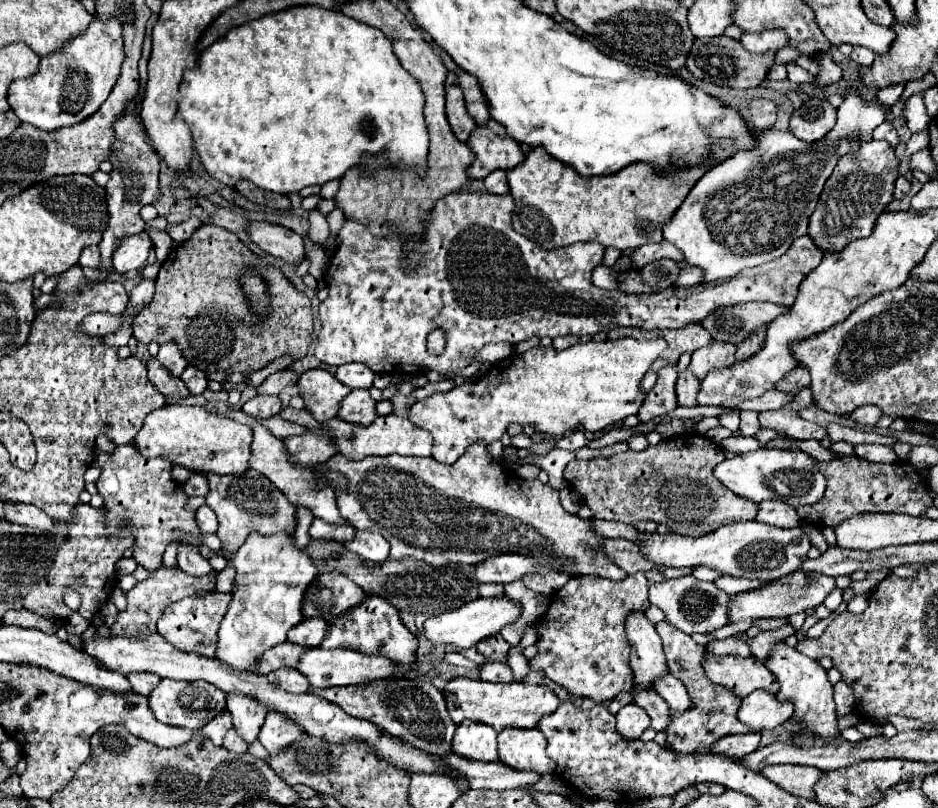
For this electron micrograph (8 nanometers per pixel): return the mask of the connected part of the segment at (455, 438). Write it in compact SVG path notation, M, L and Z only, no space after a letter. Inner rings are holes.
M632 337L586 341L562 351L532 347L522 355L491 365L476 383L456 385L448 393L434 393L416 401L408 411L408 419L432 433L432 457L444 465L454 465L476 441L486 445L498 441L506 433L500 425L532 425L538 433L554 437L574 429L596 433L638 413L646 397L640 381L666 347L662 337L650 341Z

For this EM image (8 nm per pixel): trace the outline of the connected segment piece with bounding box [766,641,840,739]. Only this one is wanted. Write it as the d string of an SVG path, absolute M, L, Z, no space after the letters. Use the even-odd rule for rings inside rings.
M784 641L776 643L766 667L776 675L778 683L780 683L780 691L776 693L776 697L780 701L792 701L794 705L794 715L792 719L800 721L804 725L802 731L812 733L814 737L822 737L822 739L836 739L840 735L840 729L836 725L836 705L832 699L834 687L826 677L826 671L810 657L802 655L800 651L788 647Z

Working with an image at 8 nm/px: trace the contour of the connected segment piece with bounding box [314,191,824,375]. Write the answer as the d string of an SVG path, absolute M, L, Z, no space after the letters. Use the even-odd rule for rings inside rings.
M462 191L450 193L436 203L430 211L422 241L402 241L398 235L378 239L366 225L346 221L338 233L342 245L336 249L326 269L328 299L320 303L320 333L314 347L316 359L336 367L356 361L364 363L374 373L388 375L418 375L428 369L452 373L470 365L474 355L486 343L506 341L516 345L530 337L584 337L616 327L680 329L690 323L702 323L704 317L718 307L746 301L770 301L790 307L798 295L800 283L824 257L824 253L816 249L812 237L804 235L798 237L780 259L764 263L752 271L738 273L736 277L694 287L670 287L668 291L652 295L624 295L620 291L602 291L590 281L594 267L602 261L604 247L600 243L576 243L546 251L512 229L512 213L512 195ZM438 327L446 331L446 351L442 355L430 355L426 349L426 335Z

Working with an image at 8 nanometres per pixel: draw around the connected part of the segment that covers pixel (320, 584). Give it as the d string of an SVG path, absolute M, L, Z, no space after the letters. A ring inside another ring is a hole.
M336 571L324 573L308 587L302 611L306 619L322 617L330 621L332 617L348 613L348 609L354 609L354 605L360 605L364 597L366 593L348 577L342 577Z

